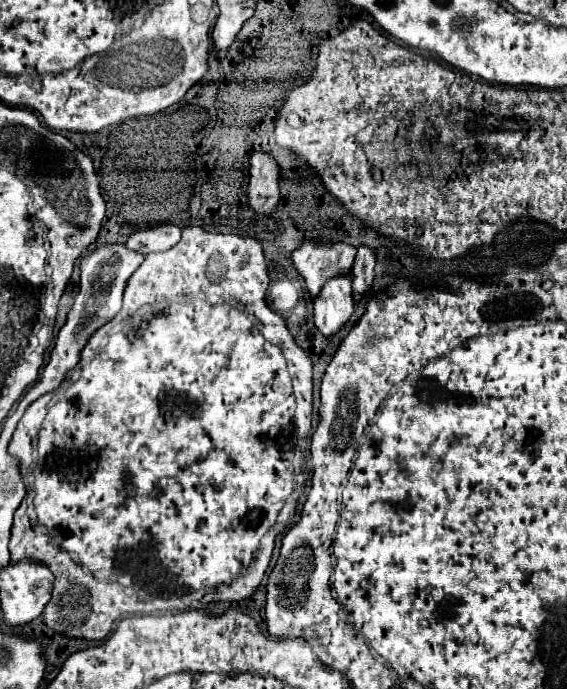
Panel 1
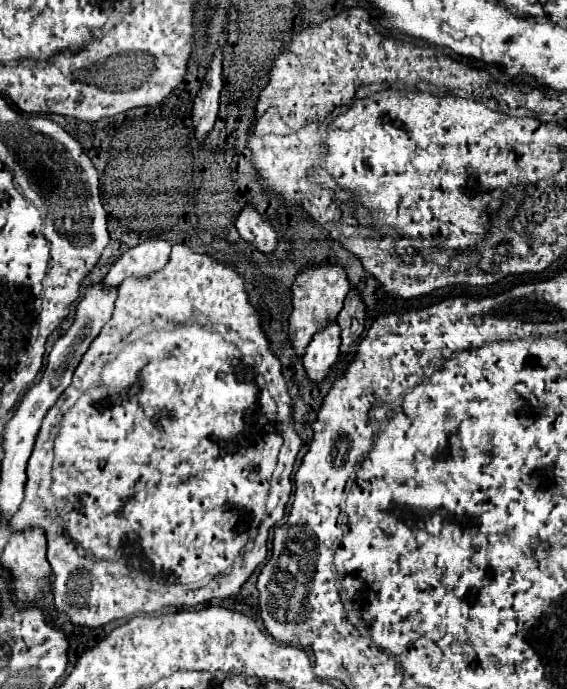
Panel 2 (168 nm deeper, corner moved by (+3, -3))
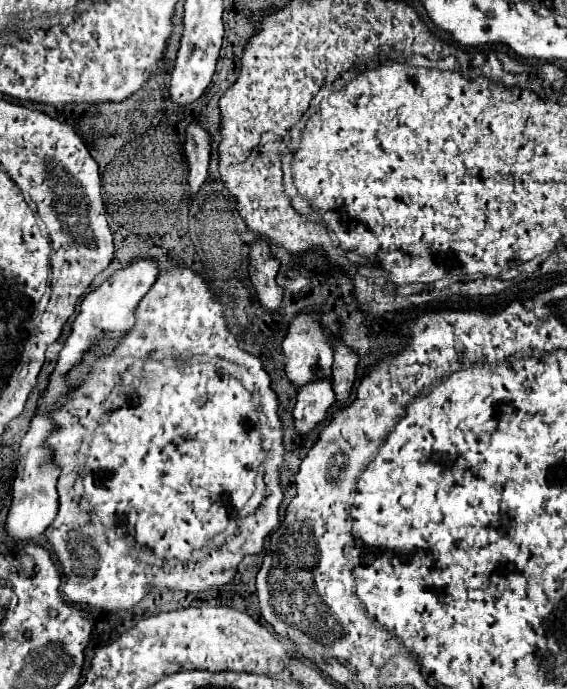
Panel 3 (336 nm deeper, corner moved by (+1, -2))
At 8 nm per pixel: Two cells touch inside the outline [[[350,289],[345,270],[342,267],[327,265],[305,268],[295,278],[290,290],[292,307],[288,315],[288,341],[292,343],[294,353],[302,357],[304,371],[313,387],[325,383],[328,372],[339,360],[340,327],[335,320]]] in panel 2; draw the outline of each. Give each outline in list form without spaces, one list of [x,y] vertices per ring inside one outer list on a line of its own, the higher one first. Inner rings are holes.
[[[320,266],[318,268],[305,268],[295,278],[291,288],[292,307],[288,315],[288,341],[292,343],[294,353],[304,357],[312,337],[323,330],[331,322],[335,322],[344,299],[350,292],[351,286],[345,270],[338,266]]]
[[[336,321],[331,322],[312,337],[302,362],[307,378],[313,387],[319,387],[327,380],[328,372],[339,360],[340,343],[340,327]]]

